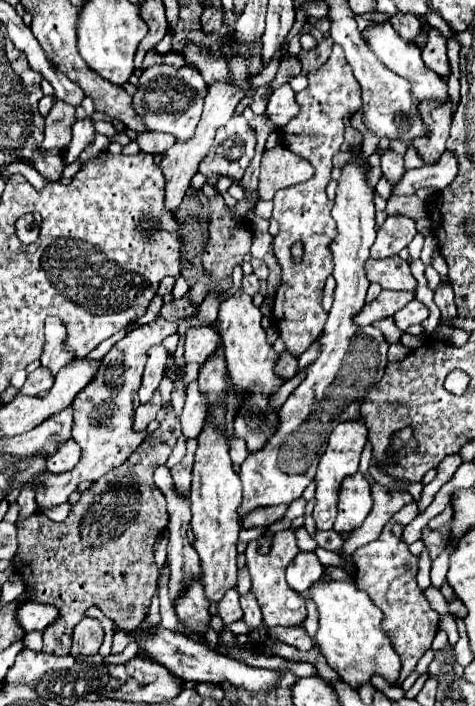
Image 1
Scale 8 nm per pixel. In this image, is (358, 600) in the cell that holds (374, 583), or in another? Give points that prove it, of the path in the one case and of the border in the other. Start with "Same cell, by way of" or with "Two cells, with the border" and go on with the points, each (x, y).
Two cells, with the border (354, 579), (355, 586), (359, 590), (364, 590), (373, 601), (373, 604), (381, 609), (383, 613), (381, 628), (387, 633), (392, 644)

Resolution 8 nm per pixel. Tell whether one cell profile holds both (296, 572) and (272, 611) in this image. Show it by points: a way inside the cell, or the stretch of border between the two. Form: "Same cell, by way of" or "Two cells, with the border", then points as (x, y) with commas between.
Two cells, with the border (300, 551), (287, 566), (286, 579), (289, 586), (295, 592), (307, 594)

